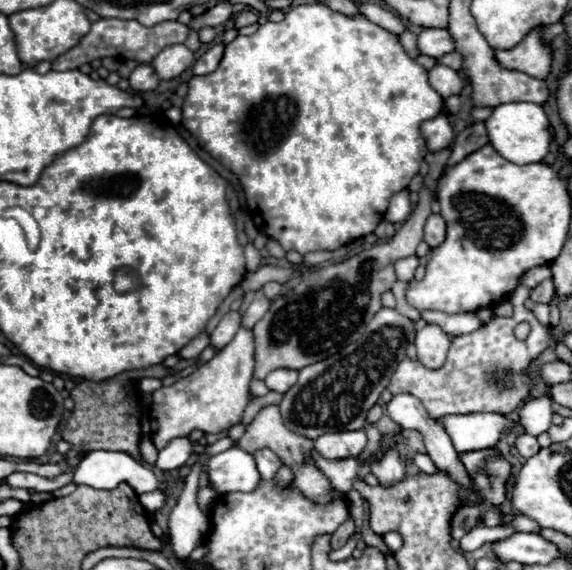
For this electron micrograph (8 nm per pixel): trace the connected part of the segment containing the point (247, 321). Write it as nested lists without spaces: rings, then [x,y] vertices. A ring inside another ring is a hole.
[[[258,290],[254,300],[252,300],[252,304],[248,306],[248,310],[242,316],[242,326],[244,328],[252,328],[268,312],[268,308],[270,308],[270,300],[264,296],[262,290]]]

